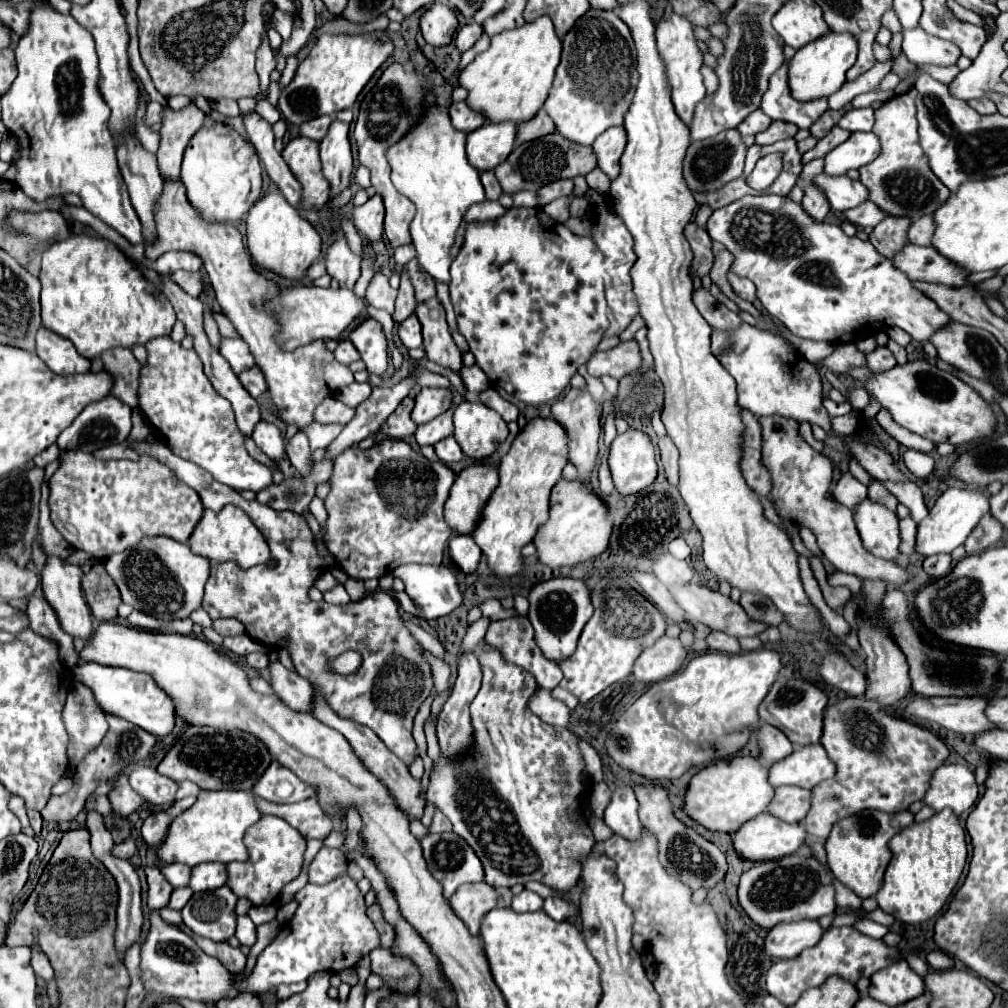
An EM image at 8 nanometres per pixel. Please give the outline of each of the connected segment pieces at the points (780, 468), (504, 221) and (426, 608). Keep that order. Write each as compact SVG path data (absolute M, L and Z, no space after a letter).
M780 415L760 417L762 425L762 463L772 473L772 495L776 499L776 507L780 515L790 517L798 525L808 525L816 539L824 557L840 571L852 573L860 579L884 581L888 587L900 587L914 579L914 575L896 565L894 561L884 561L872 557L864 547L860 533L856 531L852 511L828 497L828 487L832 479L832 463L822 453L816 453L802 437L798 435L798 423L792 419L784 419Z
M540 207L534 209L508 209L508 213L496 221L486 221L486 223L470 223L466 229L466 239L464 245L460 249L460 253L456 255L456 261L450 267L450 297L454 303L454 311L456 311L456 321L458 321L458 329L460 333L466 337L470 351L476 357L476 363L484 369L484 373L488 375L490 383L498 383L500 387L504 387L506 393L514 395L516 399L520 399L526 405L544 405L552 399L556 399L566 385L570 383L570 377L576 373L576 369L584 363L588 363L588 359L592 357L592 351L596 349L596 345L602 339L602 333L608 327L608 319L606 319L606 299L604 299L604 285L602 285L602 259L604 255L598 251L598 247L588 239L588 237L578 237L572 231L568 231L562 223L552 221Z
M400 565L400 567L396 567L394 575L404 581L406 593L410 595L410 599L416 603L416 607L420 609L420 613L428 621L452 613L462 603L462 593L460 593L460 587L458 587L458 579L444 565L438 565L438 567L436 565Z

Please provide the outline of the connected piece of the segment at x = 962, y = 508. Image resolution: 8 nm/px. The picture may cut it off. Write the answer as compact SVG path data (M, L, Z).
M952 487L944 491L934 507L930 509L928 517L918 525L918 537L916 537L916 553L928 557L928 555L938 555L938 553L952 553L956 547L964 545L968 535L978 527L980 519L990 511L988 507L988 497L980 493L978 489L958 489Z

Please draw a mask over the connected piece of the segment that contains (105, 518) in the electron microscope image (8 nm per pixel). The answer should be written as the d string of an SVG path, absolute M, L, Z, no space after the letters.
M66 451L66 453L62 453L60 461L62 461L62 463L60 463L58 471L56 471L56 473L52 475L52 479L50 479L50 519L52 519L54 527L62 533L62 537L64 537L74 549L82 549L82 551L94 555L96 559L106 559L106 557L110 557L112 553L120 553L120 551L124 551L124 549L130 549L130 547L136 545L144 535L168 535L168 537L176 539L176 541L180 541L180 543L186 543L188 537L192 535L192 531L194 531L198 519L202 517L204 505L202 505L198 493L196 493L194 489L190 489L188 485L184 485L180 479L176 479L176 475L174 475L166 465L162 465L162 463L158 463L158 461L154 461L154 459L146 457L146 455L142 455L140 461L134 463L134 461L128 461L128 459L124 459L124 461L112 461L112 459L110 459L110 461L102 461L102 459L96 459L92 453Z

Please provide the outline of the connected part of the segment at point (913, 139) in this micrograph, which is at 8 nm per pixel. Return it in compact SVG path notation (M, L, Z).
M910 89L908 93L894 95L880 109L876 109L874 133L882 143L882 151L872 163L858 169L860 183L868 187L868 199L872 203L876 203L888 215L910 219L932 215L950 195L950 191L930 171L928 159L920 147L916 127L916 95L918 91Z

